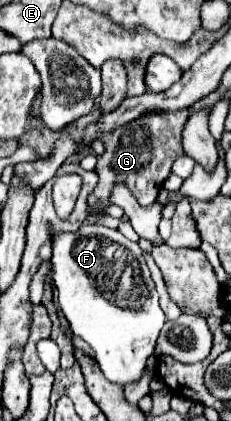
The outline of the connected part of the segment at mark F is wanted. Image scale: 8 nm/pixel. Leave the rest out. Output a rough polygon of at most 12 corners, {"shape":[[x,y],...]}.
{"shape":[[83,224],[51,276],[105,378],[143,376],[165,314],[141,246]]}

